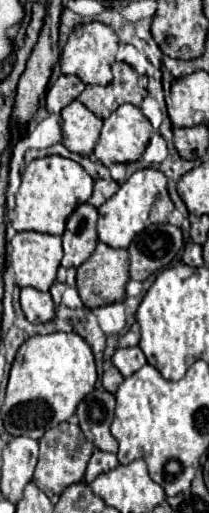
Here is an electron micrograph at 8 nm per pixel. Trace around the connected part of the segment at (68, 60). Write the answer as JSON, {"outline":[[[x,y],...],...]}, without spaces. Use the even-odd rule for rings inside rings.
{"outline":[[[84,22],[78,24],[74,28],[74,32],[70,34],[62,56],[60,56],[60,68],[62,74],[74,74],[78,76],[84,84],[98,84],[98,86],[106,86],[112,82],[112,70],[110,66],[116,60],[116,50],[118,50],[118,36],[116,32],[102,24],[102,22]]]}

